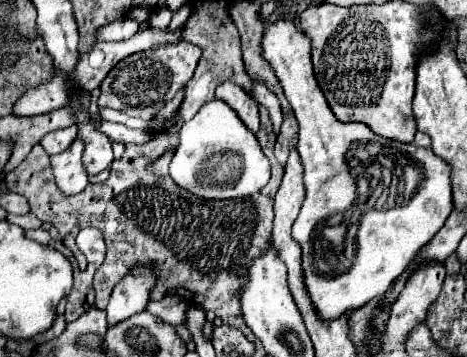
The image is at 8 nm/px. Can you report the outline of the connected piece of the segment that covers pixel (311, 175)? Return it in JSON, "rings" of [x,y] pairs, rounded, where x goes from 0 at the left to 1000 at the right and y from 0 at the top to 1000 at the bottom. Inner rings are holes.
{"rings":[[[589,56],[567,73],[559,106],[559,157],[585,190],[610,269],[640,342],[636,426],[653,471],[657,549],[627,627],[627,667],[645,689],[649,790],[679,885],[696,902],[764,868],[794,835],[820,824],[846,773],[876,745],[880,723],[906,695],[949,633],[966,594],[966,482],[957,454],[940,448],[919,415],[854,403],[803,381],[794,359],[769,342],[726,342],[679,235],[666,179],[666,112],[623,56]],[[704,650],[734,650],[726,678],[704,672]]]}

